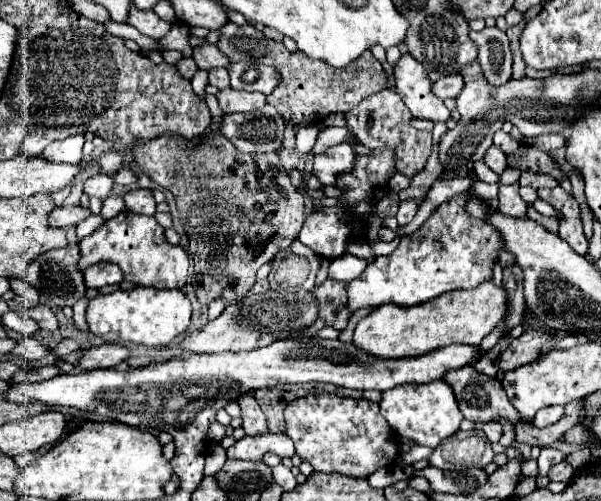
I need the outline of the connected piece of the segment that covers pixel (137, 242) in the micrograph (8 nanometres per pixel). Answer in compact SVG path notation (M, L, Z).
M124 210L122 214L106 220L94 234L80 240L82 258L78 268L86 270L96 262L114 262L122 268L124 280L134 282L138 286L152 288L182 288L188 278L188 254L180 246L172 246L164 238L164 228L156 222L154 216L146 218L140 214L130 214Z

